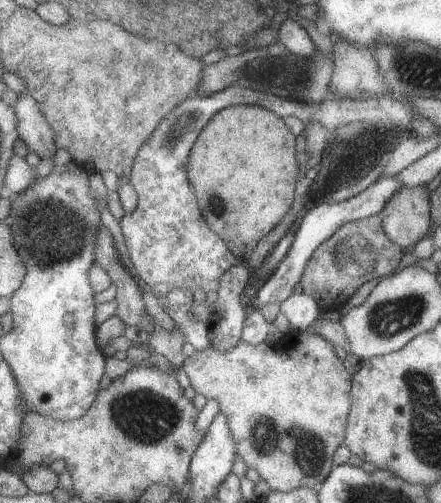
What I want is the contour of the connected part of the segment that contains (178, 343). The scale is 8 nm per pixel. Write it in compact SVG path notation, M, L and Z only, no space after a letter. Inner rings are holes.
M158 326L156 333L152 334L149 349L152 353L165 355L172 365L174 365L174 371L172 373L178 373L180 370L184 370L186 365L186 353L184 353L184 345L188 343L186 332L180 327L174 329L174 331L168 331L165 327Z

